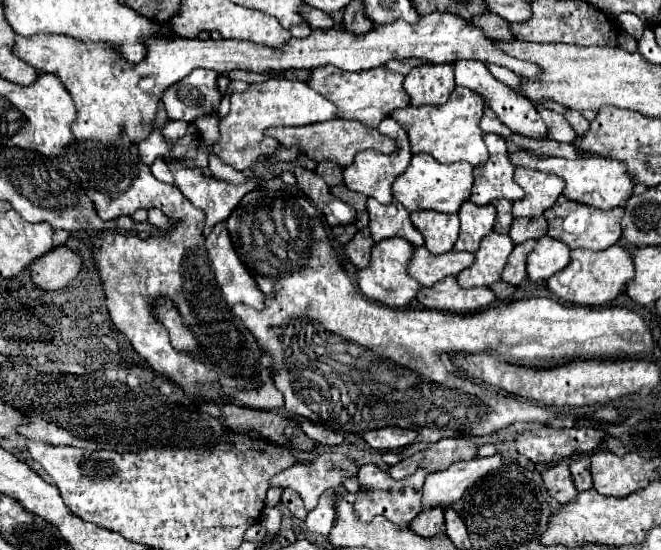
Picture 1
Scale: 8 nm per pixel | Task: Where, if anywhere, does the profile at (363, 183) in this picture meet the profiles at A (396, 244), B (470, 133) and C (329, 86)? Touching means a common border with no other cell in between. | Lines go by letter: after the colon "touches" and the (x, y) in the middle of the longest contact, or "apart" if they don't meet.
A: apart
B: touches (405, 131)
C: touches (382, 119)

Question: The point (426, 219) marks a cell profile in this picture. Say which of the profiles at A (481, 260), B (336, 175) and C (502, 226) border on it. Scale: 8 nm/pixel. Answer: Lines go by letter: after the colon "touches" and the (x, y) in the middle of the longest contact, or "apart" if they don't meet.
A: apart
B: apart
C: apart

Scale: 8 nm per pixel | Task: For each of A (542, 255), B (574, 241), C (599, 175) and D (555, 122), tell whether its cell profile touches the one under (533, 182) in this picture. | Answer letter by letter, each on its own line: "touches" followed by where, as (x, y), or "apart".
A: apart
B: touches (551, 205)
C: touches (545, 172)
D: apart

